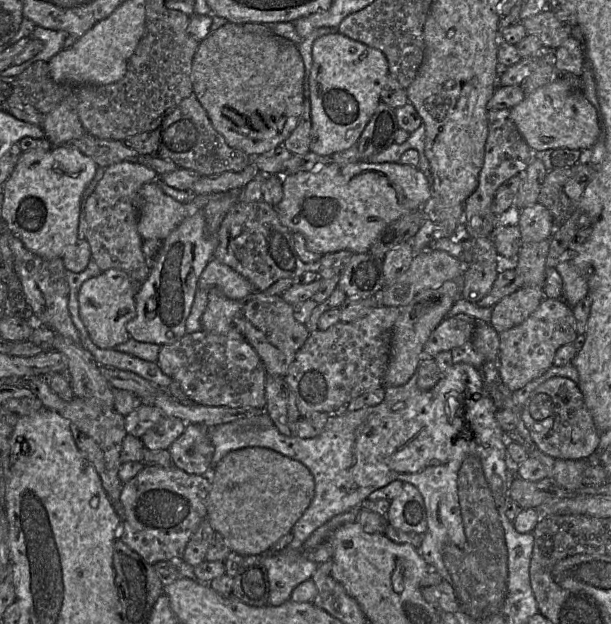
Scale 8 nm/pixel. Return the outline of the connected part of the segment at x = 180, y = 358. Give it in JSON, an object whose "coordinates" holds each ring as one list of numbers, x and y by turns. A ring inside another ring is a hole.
{"coordinates":[[234,329,225,335,203,330,186,333,174,344,161,346,157,363,164,374,180,384,191,403,265,409,265,366,251,344]]}

